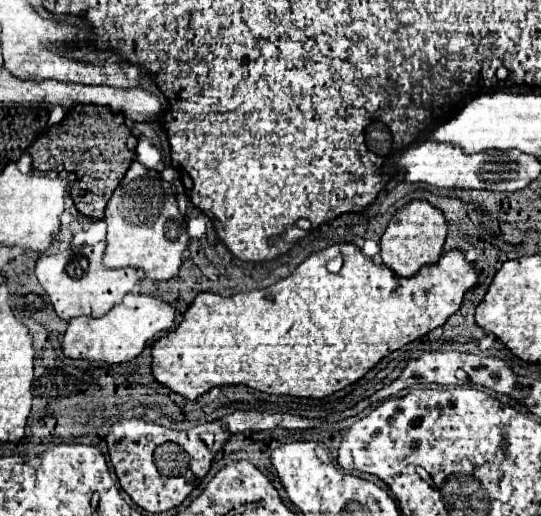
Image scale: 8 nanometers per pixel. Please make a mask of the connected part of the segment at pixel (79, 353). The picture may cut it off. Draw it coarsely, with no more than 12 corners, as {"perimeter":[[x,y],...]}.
{"perimeter":[[129,293],[105,317],[75,317],[71,359],[119,365],[173,327],[175,309]]}

